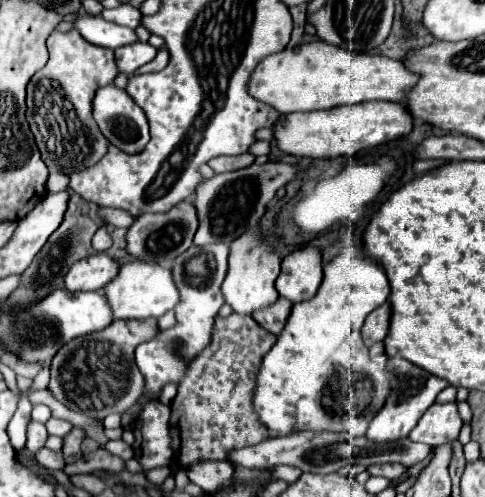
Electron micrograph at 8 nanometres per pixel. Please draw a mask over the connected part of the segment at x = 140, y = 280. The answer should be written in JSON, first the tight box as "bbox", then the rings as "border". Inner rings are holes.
{"bbox":[104,260,180,320],"border":[[[140,260],[122,264],[116,280],[104,286],[104,294],[112,304],[114,318],[136,318],[136,320],[160,318],[166,312],[174,310],[176,304],[180,302],[180,292],[174,284],[172,272],[156,262],[140,262]]]}

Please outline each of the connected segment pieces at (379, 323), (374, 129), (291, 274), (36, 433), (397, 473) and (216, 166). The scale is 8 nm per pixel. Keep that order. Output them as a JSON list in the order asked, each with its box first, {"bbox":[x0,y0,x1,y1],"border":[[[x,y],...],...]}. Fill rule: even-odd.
[{"bbox":[362,304,390,348],"border":[[[390,304],[378,306],[374,312],[368,314],[364,326],[362,326],[362,340],[370,348],[376,342],[382,342],[388,332],[388,320],[390,320]]]},{"bbox":[274,102,414,158],"border":[[[360,102],[354,106],[338,106],[330,110],[292,112],[280,116],[274,124],[278,148],[286,154],[302,158],[338,158],[354,156],[360,150],[386,144],[398,136],[410,134],[414,118],[402,102]]]},{"bbox":[276,246,322,304],"border":[[[306,246],[294,250],[282,260],[282,272],[276,280],[276,290],[292,304],[298,304],[316,296],[322,276],[320,252],[312,246]]]},{"bbox":[26,420,48,454],"border":[[[32,420],[32,422],[28,424],[28,440],[26,440],[26,448],[30,450],[30,454],[36,454],[40,448],[44,448],[46,438],[48,438],[46,426]]]},{"bbox":[368,464,406,480],"border":[[[376,464],[376,466],[370,466],[368,472],[372,476],[384,476],[388,480],[396,480],[406,472],[406,468],[402,464]]]},{"bbox":[208,152,256,174],"border":[[[250,152],[240,154],[240,156],[218,156],[218,158],[212,158],[212,160],[208,162],[208,166],[210,166],[214,172],[222,174],[222,172],[232,172],[232,170],[246,168],[246,166],[250,166],[250,164],[254,162],[254,158],[256,158],[256,156],[250,154]]]}]

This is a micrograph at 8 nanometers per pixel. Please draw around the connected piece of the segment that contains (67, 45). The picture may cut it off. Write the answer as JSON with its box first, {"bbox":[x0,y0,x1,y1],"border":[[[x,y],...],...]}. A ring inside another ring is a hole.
{"bbox":[26,30,120,174],"border":[[[76,30],[48,36],[48,64],[28,82],[26,120],[50,172],[72,174],[94,166],[108,152],[108,140],[92,118],[92,100],[98,88],[108,86],[120,74],[114,50],[86,42]]]}

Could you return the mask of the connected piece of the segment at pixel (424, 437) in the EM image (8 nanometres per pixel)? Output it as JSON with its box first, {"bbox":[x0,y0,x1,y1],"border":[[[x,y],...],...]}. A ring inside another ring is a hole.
{"bbox":[410,402,462,446],"border":[[[456,402],[452,404],[432,404],[424,416],[418,420],[416,428],[410,432],[412,442],[422,442],[428,446],[438,446],[448,440],[456,440],[462,428],[462,418],[458,414]]]}

